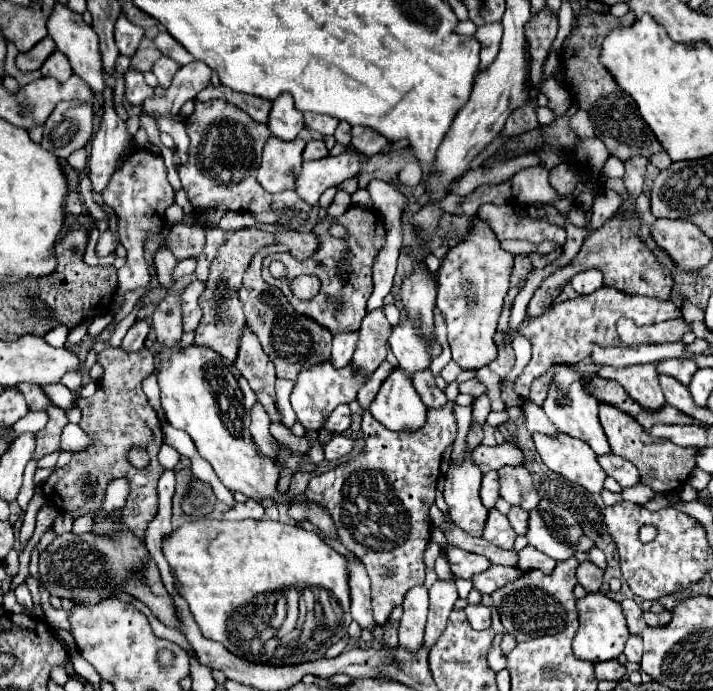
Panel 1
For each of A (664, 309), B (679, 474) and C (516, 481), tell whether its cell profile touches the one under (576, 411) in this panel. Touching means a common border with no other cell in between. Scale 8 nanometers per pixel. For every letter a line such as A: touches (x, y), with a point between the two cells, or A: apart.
A: touches (568, 364)
B: touches (603, 429)
C: apart

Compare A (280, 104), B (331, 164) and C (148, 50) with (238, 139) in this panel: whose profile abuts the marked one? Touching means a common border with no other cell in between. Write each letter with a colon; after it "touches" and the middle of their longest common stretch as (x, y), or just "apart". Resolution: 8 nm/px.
A: touches (268, 129)
B: touches (303, 199)
C: apart

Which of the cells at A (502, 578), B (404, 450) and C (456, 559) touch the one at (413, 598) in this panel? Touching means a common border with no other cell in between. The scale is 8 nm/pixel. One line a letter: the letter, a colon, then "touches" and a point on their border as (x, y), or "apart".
A: apart
B: touches (408, 590)
C: apart

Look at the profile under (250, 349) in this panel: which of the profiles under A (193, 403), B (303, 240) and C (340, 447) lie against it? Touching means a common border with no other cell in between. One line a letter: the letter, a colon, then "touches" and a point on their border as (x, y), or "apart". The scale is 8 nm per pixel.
A: touches (246, 381)
B: touches (239, 344)
C: apart

